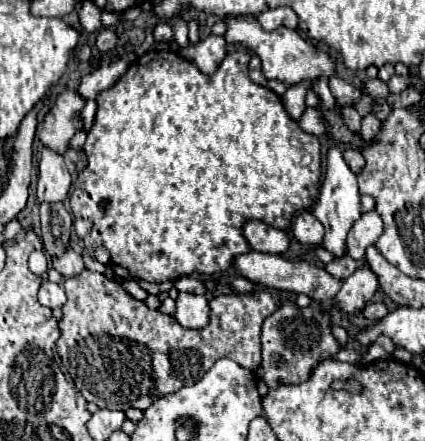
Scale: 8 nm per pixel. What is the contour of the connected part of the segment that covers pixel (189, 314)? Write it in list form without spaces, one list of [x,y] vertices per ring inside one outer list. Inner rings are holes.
[[[180,293],[176,299],[176,321],[186,329],[202,329],[208,323],[208,301],[202,295]]]

